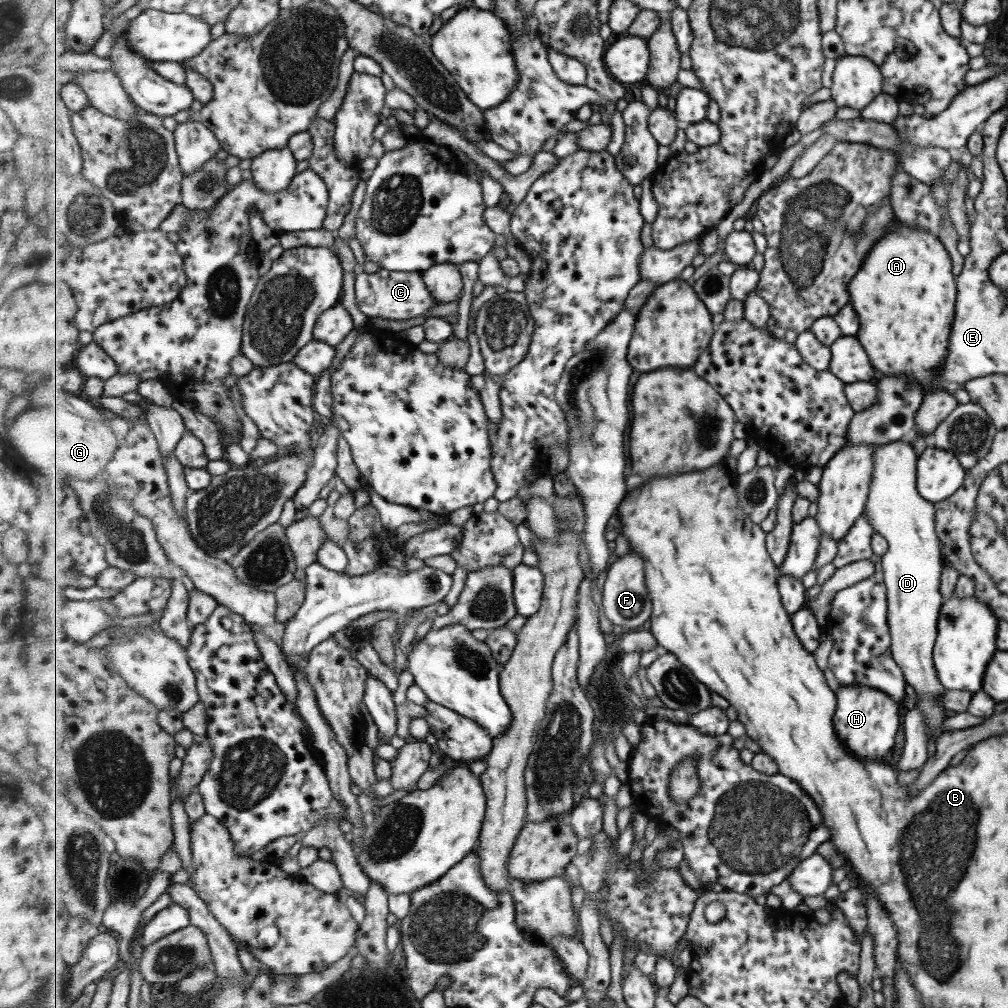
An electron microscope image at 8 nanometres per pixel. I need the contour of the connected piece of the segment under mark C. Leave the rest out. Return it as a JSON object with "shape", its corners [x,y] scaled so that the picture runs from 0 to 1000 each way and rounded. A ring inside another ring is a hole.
{"shape":[[[376,267],[371,271],[355,269],[352,274],[352,300],[356,308],[365,315],[381,315],[388,317],[408,317],[435,302],[422,282],[419,271],[396,270]]]}

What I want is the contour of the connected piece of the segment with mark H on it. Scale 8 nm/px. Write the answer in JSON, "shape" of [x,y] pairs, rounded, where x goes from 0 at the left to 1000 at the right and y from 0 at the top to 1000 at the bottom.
{"shape":[[[834,680],[830,684],[829,691],[828,725],[833,737],[843,747],[846,746],[846,750],[875,754],[886,740],[888,726],[892,722],[891,697],[882,689],[856,680],[848,682]]]}

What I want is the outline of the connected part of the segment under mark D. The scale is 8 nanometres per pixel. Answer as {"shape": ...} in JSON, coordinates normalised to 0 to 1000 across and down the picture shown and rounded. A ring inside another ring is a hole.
{"shape":[[[894,437],[870,441],[870,472],[866,472],[866,488],[862,488],[862,504],[857,504],[856,513],[861,513],[867,525],[867,531],[874,532],[880,540],[879,547],[873,552],[872,560],[875,565],[875,576],[879,581],[879,618],[883,629],[884,653],[895,665],[900,682],[907,685],[909,693],[905,694],[915,708],[919,728],[928,727],[929,736],[938,726],[931,723],[932,719],[943,709],[931,698],[931,692],[937,683],[930,676],[930,668],[925,656],[930,614],[936,597],[931,584],[936,556],[933,537],[927,528],[927,499],[916,496],[909,487],[909,451],[904,441]]]}

